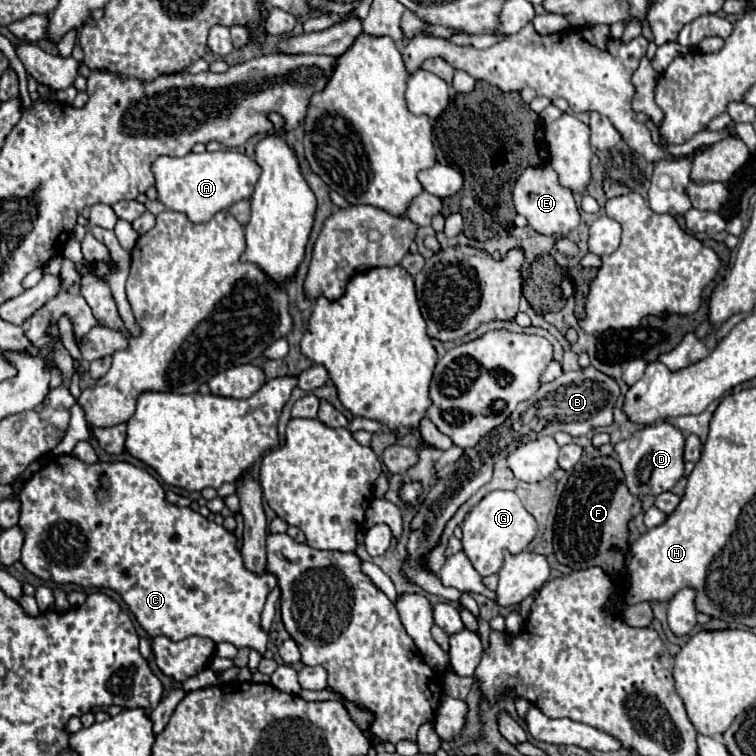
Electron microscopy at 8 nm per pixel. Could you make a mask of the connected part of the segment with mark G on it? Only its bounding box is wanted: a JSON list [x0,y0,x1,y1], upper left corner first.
[463,491,537,577]

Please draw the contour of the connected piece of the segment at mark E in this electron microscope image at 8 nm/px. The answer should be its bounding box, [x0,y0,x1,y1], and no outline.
[513,165,581,237]

